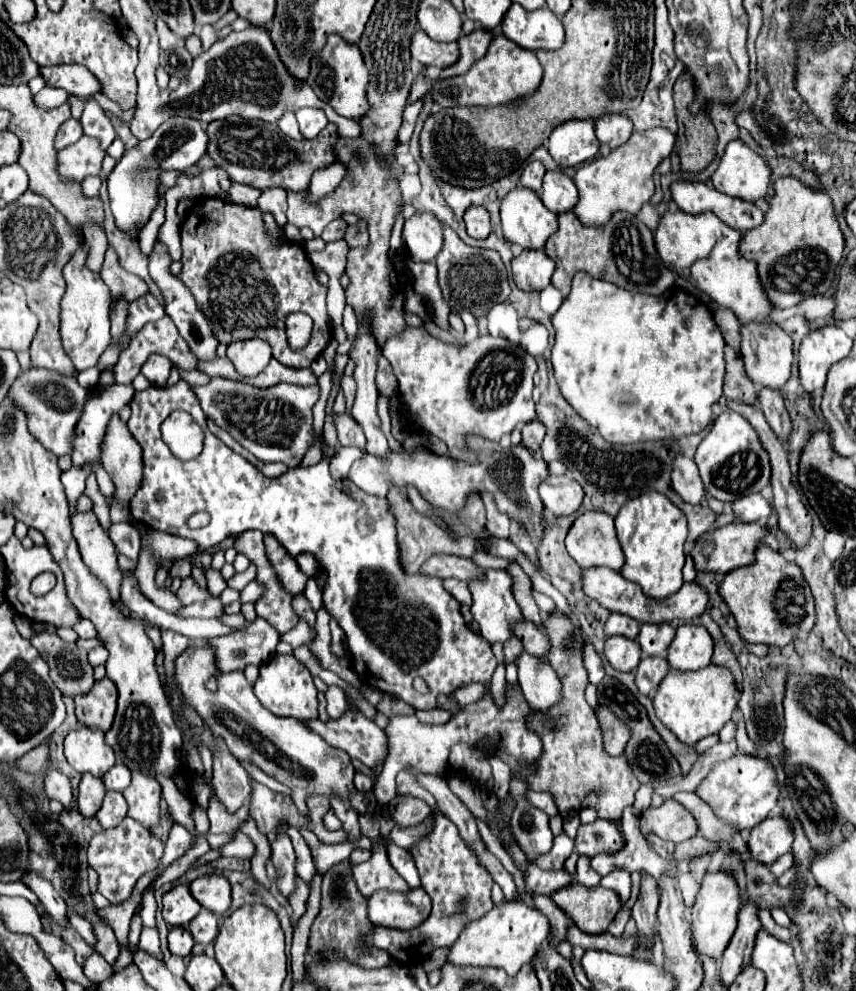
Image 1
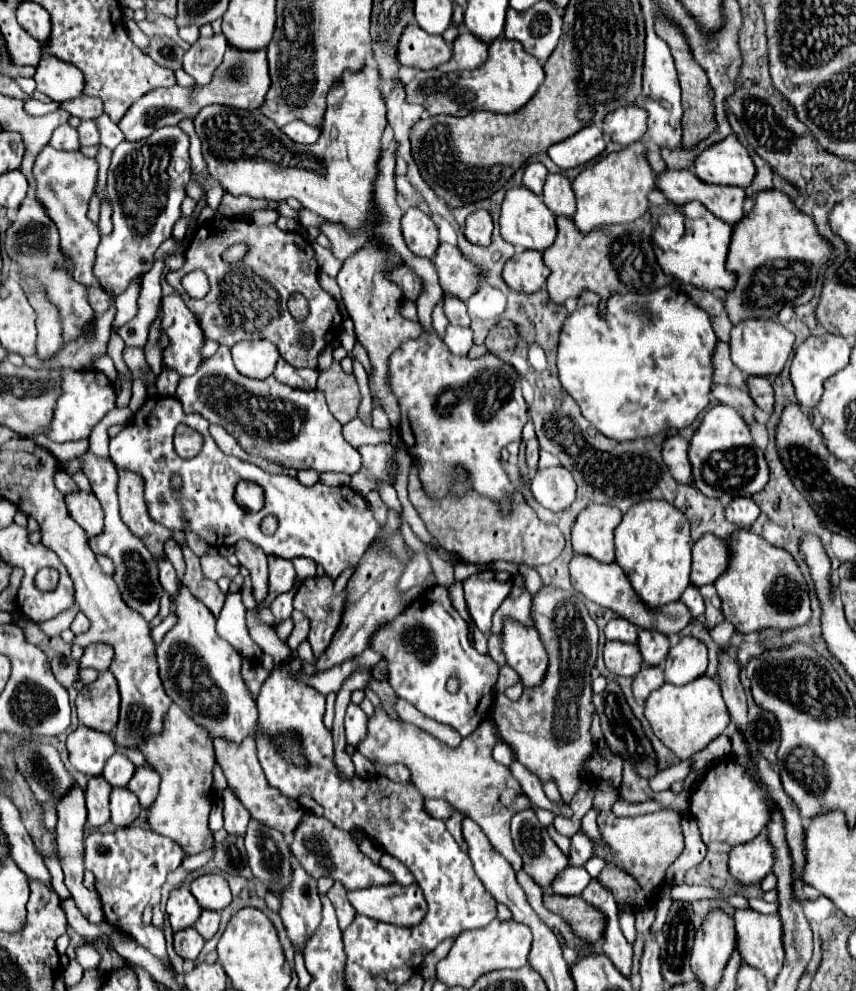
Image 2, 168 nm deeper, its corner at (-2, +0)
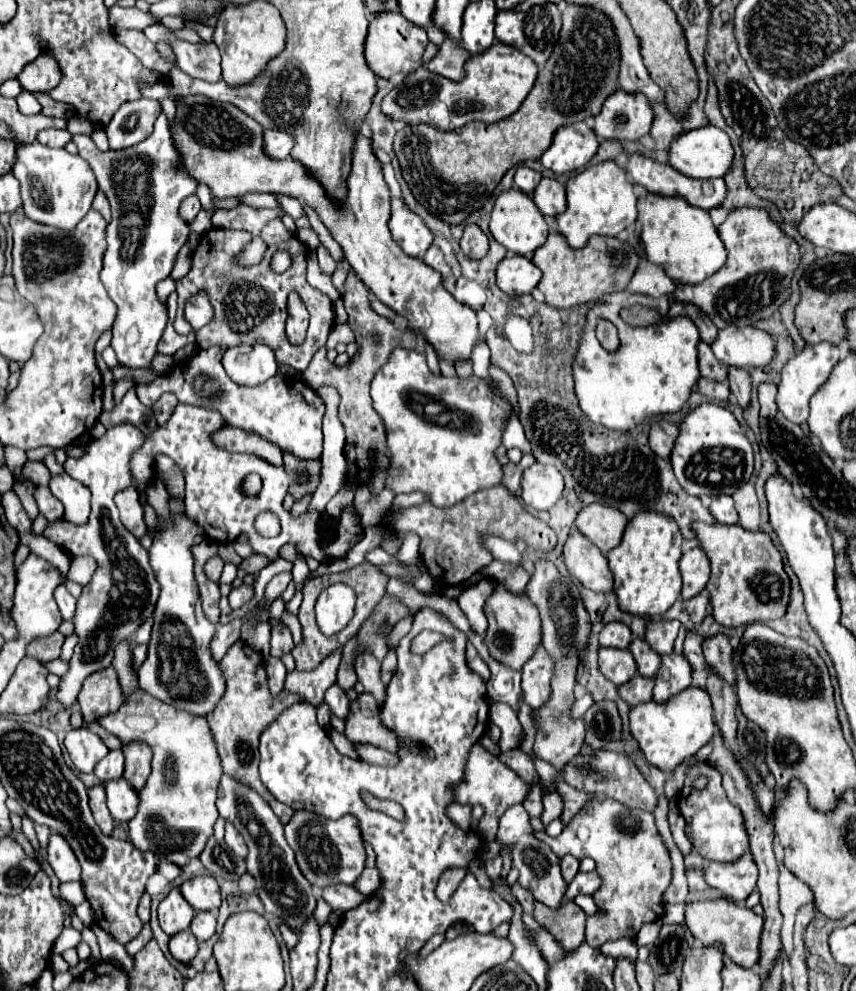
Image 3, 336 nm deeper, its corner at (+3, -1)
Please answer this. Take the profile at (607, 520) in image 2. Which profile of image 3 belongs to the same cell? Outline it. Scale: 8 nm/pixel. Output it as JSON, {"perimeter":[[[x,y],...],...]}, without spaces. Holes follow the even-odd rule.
{"perimeter":[[[588,504],[576,516],[576,528],[584,534],[602,554],[612,550],[624,532],[626,516],[610,506],[604,504]]]}

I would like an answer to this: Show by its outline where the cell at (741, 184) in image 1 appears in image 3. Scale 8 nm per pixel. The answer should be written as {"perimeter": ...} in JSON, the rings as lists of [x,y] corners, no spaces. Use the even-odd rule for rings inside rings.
{"perimeter":[[[706,126],[700,130],[692,130],[684,136],[680,136],[668,150],[670,166],[678,172],[696,178],[696,180],[708,180],[708,178],[724,178],[732,170],[734,160],[734,148],[730,144],[730,138],[724,130],[716,126]]]}

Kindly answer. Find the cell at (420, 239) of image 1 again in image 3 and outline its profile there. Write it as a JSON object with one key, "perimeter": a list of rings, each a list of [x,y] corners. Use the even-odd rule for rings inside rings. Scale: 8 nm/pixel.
{"perimeter":[[[408,208],[392,212],[388,226],[394,240],[408,256],[420,258],[432,244],[432,232],[426,228],[422,218]]]}

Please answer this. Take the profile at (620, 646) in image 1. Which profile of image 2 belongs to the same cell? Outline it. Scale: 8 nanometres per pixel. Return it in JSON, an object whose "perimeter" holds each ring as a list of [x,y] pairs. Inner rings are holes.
{"perimeter":[[[607,641],[603,657],[605,657],[605,667],[613,675],[621,675],[621,677],[635,677],[643,667],[643,659],[637,645],[629,645],[629,643]]]}

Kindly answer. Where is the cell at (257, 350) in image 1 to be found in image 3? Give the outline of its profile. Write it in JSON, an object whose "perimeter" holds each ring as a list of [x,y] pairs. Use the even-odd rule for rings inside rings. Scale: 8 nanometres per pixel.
{"perimeter":[[[242,344],[236,348],[228,348],[222,358],[224,370],[230,378],[244,386],[256,386],[272,378],[278,370],[274,352],[266,344]]]}

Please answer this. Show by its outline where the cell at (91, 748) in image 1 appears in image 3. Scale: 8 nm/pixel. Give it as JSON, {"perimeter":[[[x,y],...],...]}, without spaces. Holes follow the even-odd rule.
{"perimeter":[[[86,726],[70,730],[64,738],[64,746],[70,754],[72,764],[80,770],[80,772],[92,772],[94,766],[106,756],[108,748],[106,744],[92,734]]]}

